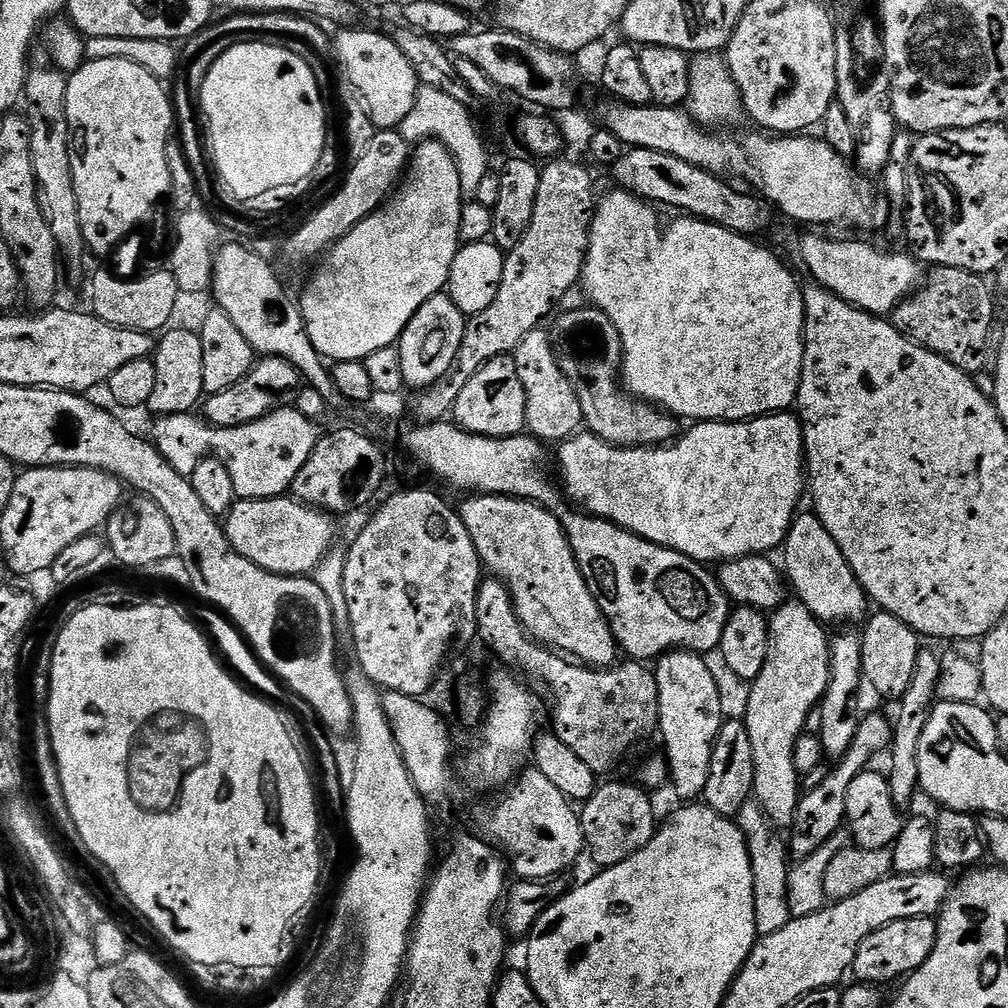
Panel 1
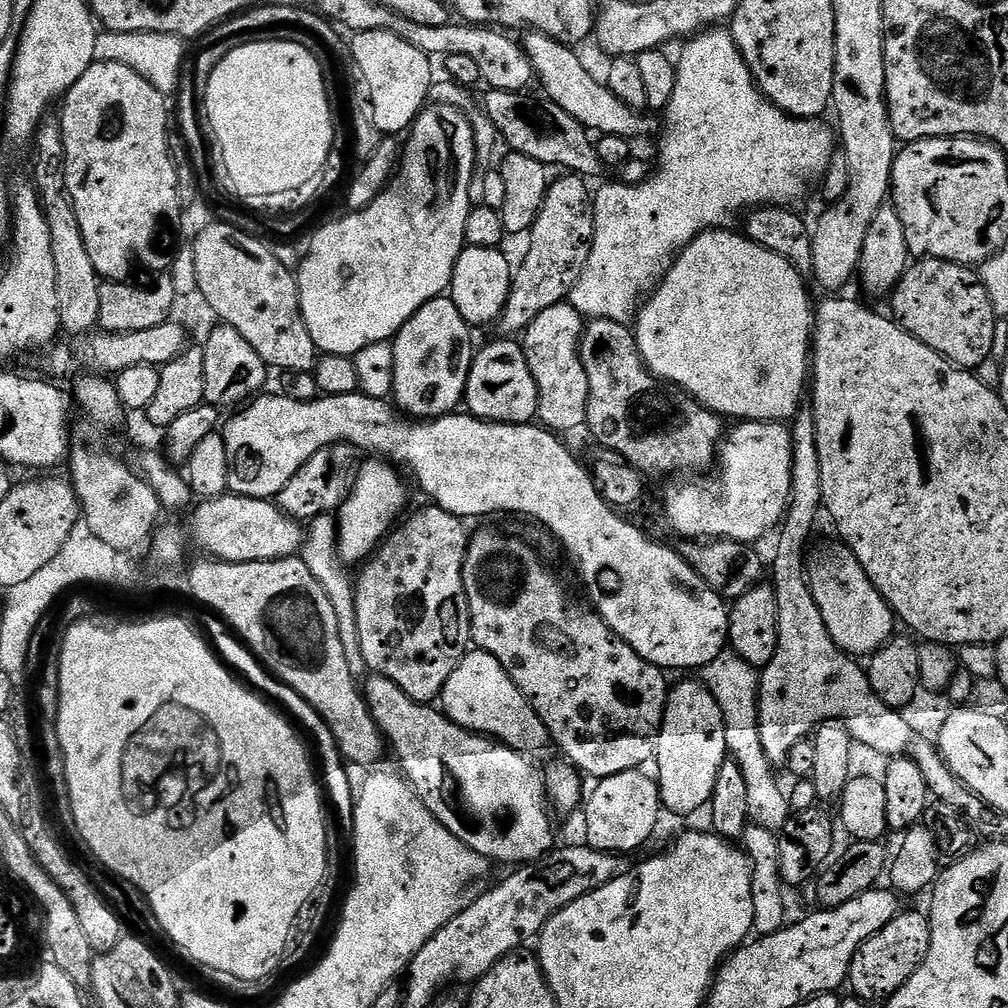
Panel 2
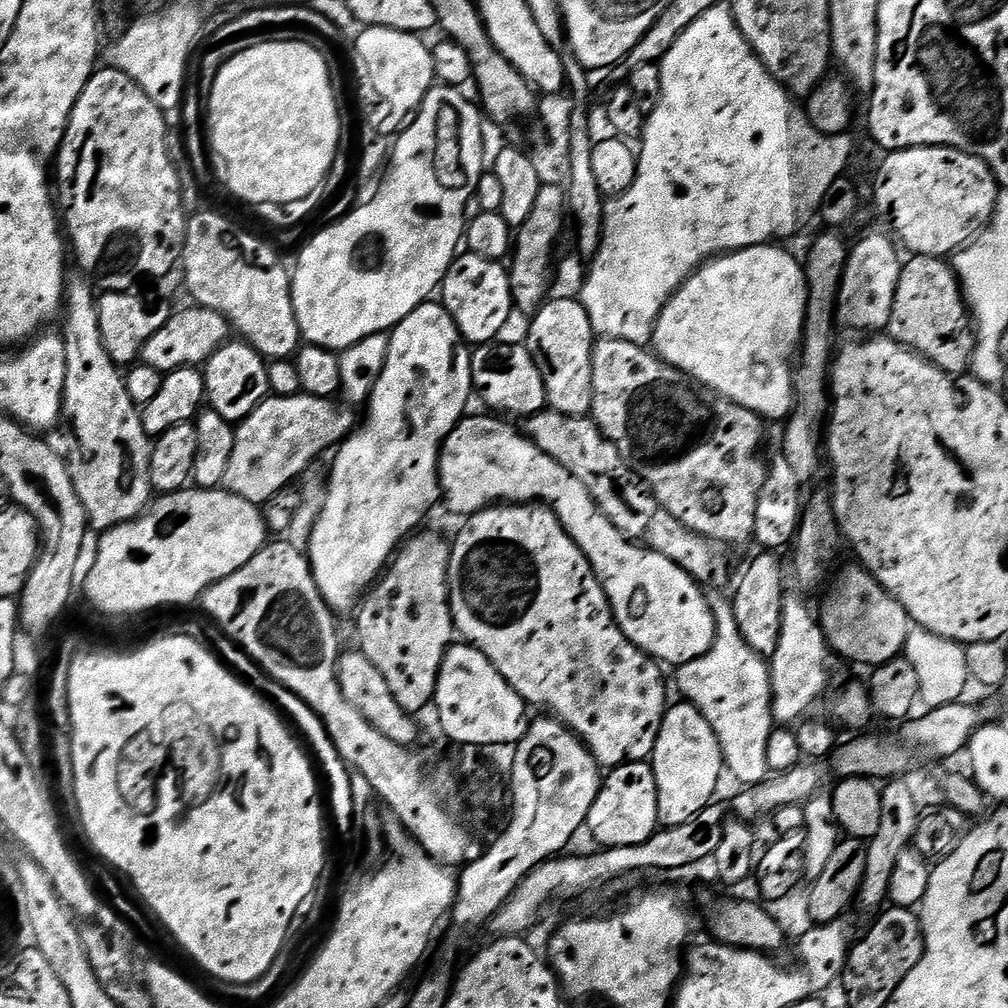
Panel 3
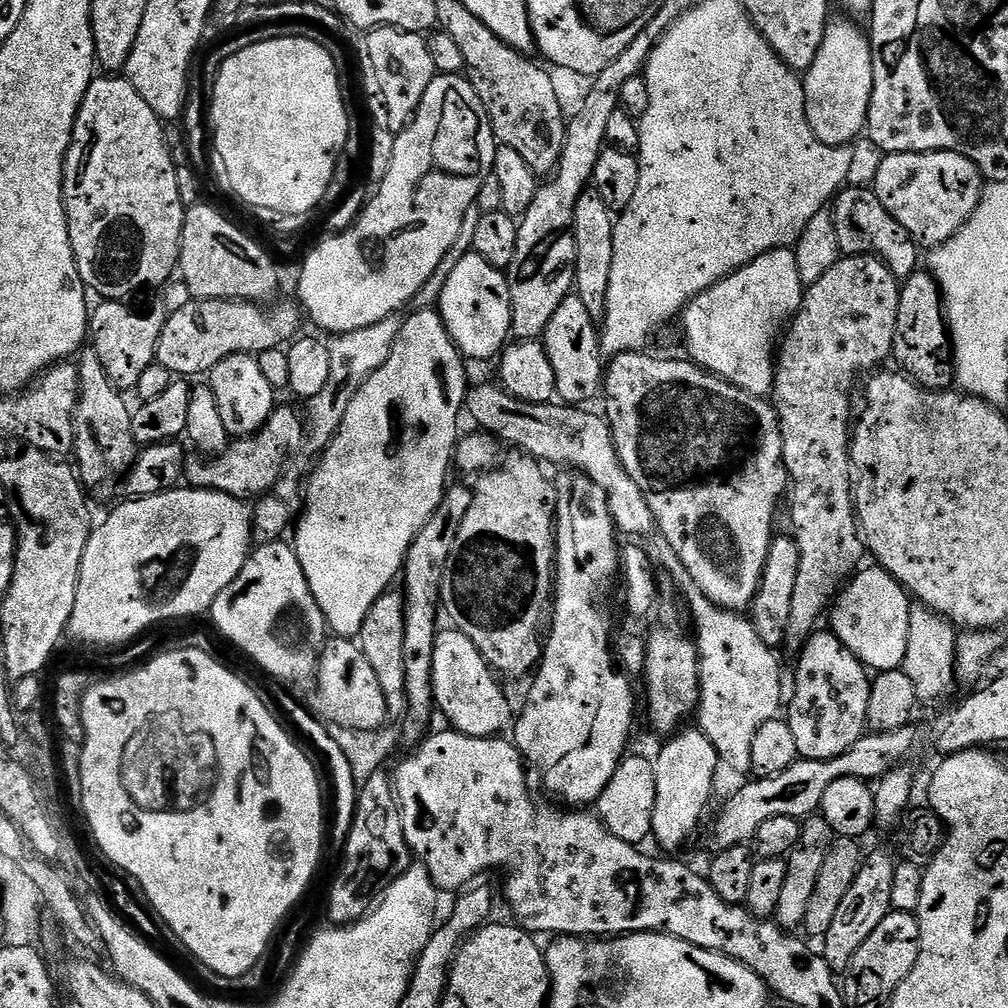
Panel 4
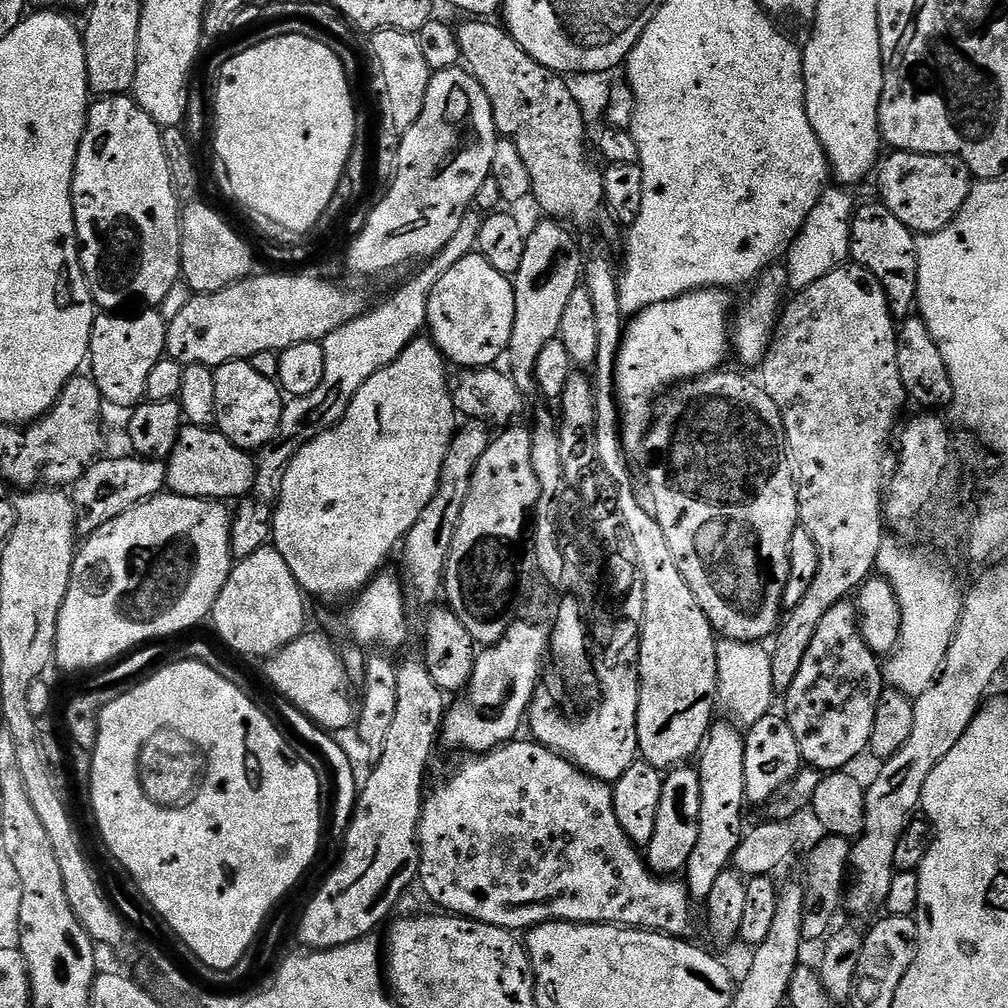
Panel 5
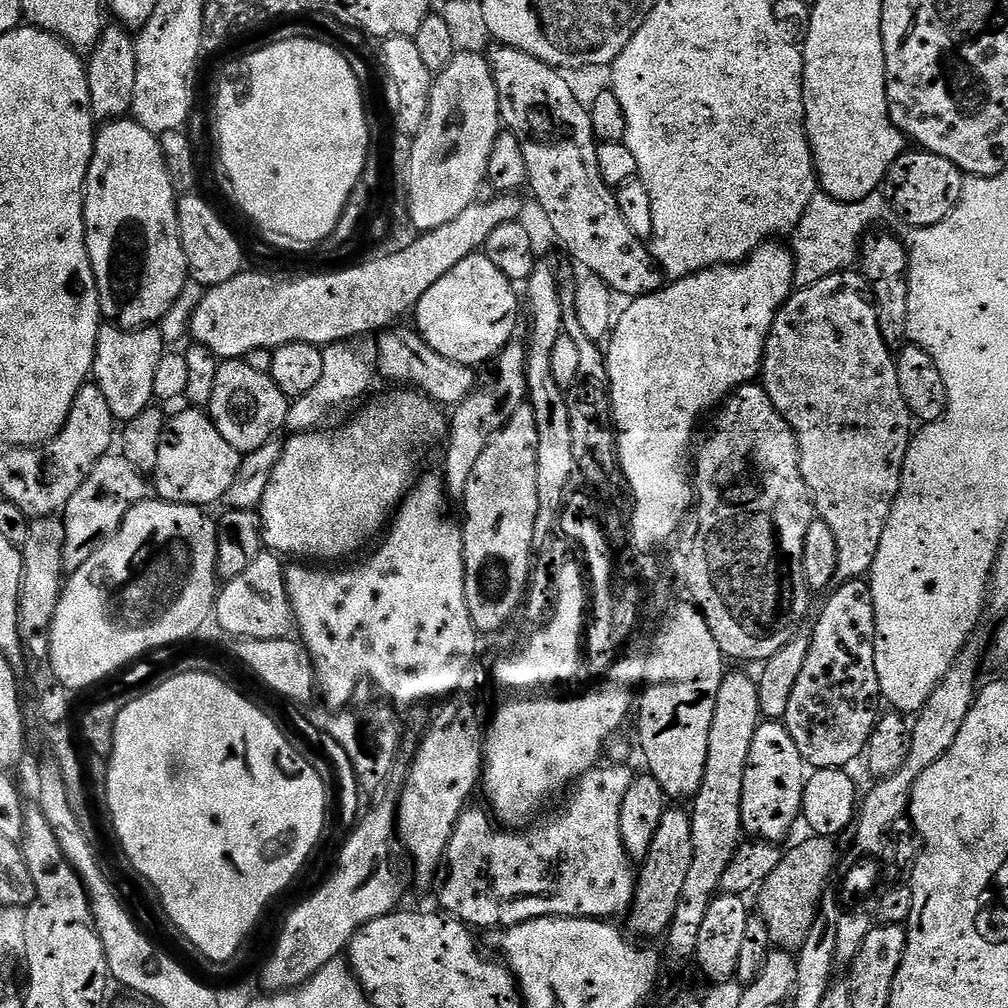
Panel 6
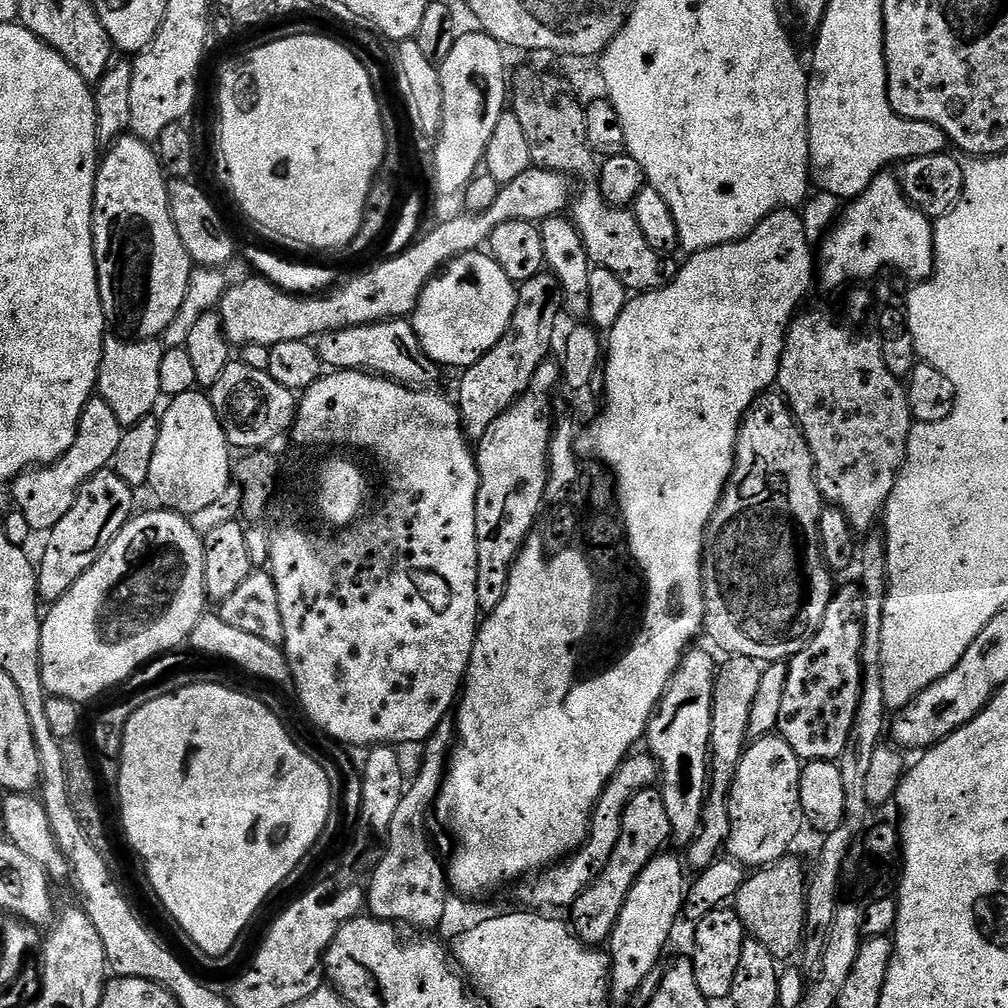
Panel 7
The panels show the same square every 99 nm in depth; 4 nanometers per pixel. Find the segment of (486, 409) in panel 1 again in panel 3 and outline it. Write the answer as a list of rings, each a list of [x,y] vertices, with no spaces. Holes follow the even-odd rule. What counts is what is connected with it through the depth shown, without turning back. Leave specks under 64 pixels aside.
[[[523,343],[499,344],[480,346],[472,352],[472,387],[478,400],[480,396],[481,402],[488,407],[485,409],[507,414],[509,417],[527,418],[545,411],[548,402],[546,386],[530,349]]]

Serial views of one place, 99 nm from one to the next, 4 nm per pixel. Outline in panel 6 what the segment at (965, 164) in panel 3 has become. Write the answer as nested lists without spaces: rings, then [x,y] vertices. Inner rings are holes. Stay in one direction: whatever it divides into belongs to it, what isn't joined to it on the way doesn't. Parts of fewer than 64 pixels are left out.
[[[905,150],[894,162],[894,166],[888,168],[886,188],[899,219],[904,224],[908,223],[909,229],[929,228],[945,220],[950,210],[954,210],[954,206],[960,201],[965,179],[965,173],[954,166],[954,162],[938,154],[923,150]]]

